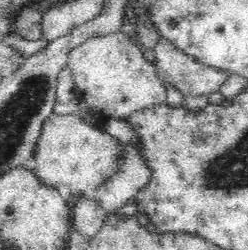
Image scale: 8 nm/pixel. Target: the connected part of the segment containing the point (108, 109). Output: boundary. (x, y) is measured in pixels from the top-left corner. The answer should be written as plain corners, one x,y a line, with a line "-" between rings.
120,28
106,35
92,34
68,52
67,67
75,84
75,97
84,101
93,114
125,120
130,113
164,105
167,91
164,81
159,77
152,58
143,54
134,38
128,37

